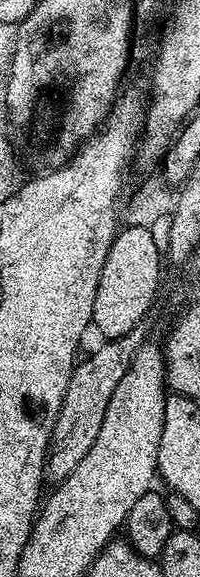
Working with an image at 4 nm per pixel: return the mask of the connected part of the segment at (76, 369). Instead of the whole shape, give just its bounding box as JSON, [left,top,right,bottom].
[45,328,146,483]

